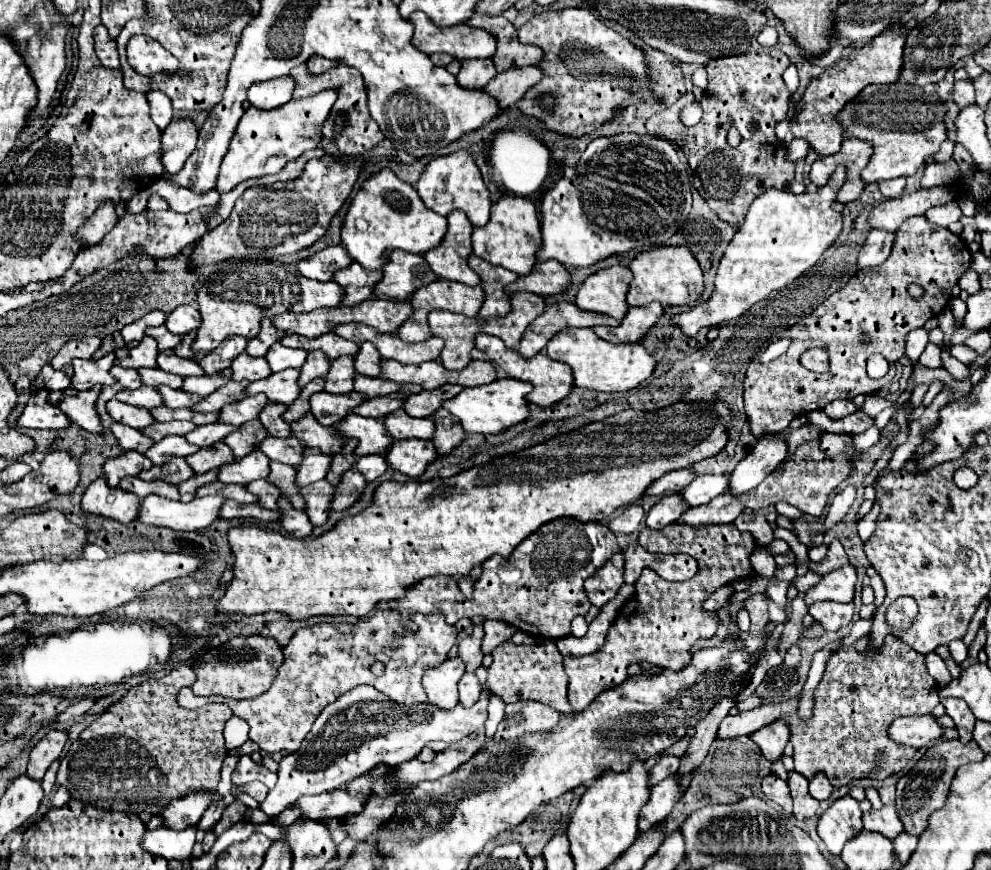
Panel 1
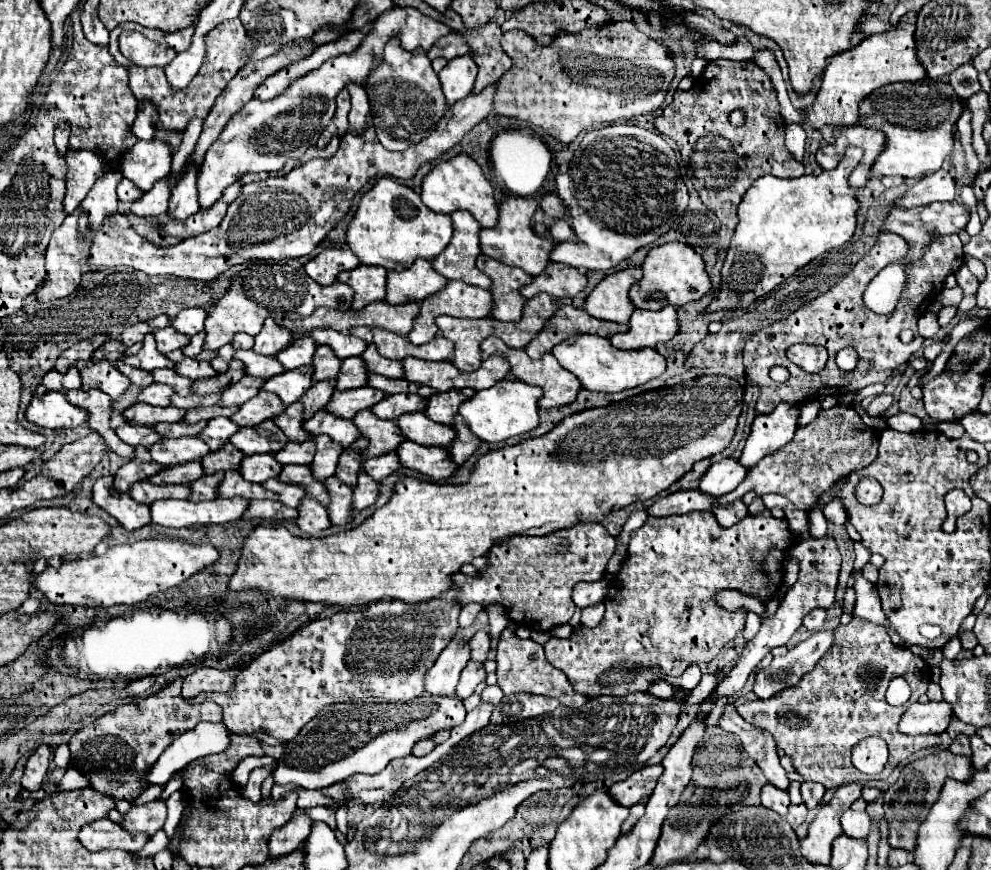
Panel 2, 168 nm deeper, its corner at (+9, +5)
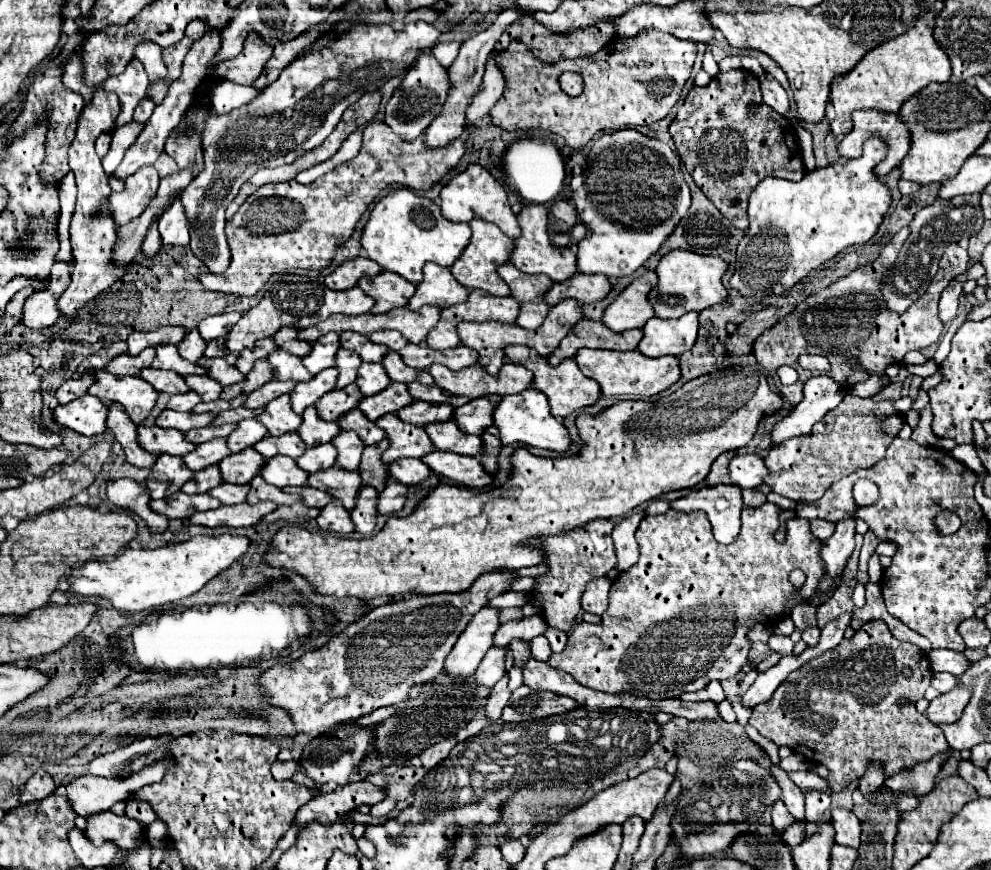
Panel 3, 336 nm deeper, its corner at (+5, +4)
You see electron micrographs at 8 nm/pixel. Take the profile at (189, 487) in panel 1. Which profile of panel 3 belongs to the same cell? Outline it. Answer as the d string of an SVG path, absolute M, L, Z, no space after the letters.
M222 483L222 485L214 487L208 493L212 497L220 499L222 505L234 505L234 503L244 503L248 491L250 491L250 485L230 485L230 483Z

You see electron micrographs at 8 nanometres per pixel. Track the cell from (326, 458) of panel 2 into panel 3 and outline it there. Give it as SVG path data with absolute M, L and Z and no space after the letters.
M344 431L340 433L334 441L334 447L338 449L338 465L348 471L356 471L360 467L360 457L362 449L366 447L362 439L354 431Z

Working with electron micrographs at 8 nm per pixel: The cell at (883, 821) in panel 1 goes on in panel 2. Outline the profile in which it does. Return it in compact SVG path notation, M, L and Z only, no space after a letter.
M846 810L842 814L842 828L844 834L852 836L852 838L866 838L870 832L872 820L866 812L856 812L856 810Z

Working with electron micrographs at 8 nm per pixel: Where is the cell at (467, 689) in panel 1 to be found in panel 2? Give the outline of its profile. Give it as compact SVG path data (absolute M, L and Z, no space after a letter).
M470 660L468 666L462 670L460 682L458 682L458 686L456 686L456 696L458 696L460 700L468 698L468 696L476 690L476 686L478 686L480 682L484 682L484 680L486 680L486 672L484 672L482 664Z

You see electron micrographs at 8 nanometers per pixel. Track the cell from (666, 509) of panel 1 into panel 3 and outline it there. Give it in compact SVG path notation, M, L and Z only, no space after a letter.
M712 485L672 501L676 511L704 511L716 531L716 541L722 545L732 543L740 531L740 507L744 503L736 485Z

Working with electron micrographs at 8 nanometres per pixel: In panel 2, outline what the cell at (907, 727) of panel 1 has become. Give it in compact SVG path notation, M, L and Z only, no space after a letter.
M928 702L912 704L898 722L898 730L906 736L940 734L946 730L952 716L948 702Z

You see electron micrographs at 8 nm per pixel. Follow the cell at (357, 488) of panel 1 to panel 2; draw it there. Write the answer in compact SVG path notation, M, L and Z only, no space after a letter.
M358 472L358 484L352 486L352 508L364 510L366 506L372 506L378 496L378 486L372 478L366 478L368 474Z

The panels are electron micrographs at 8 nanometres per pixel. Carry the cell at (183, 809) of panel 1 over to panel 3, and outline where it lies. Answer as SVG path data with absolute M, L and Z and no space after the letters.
M102 811L88 815L86 821L88 827L84 829L84 835L96 847L100 847L104 841L112 841L120 849L134 849L138 841L144 839L144 827L140 827L140 823L132 823L132 819L128 819L126 815L118 817L112 811Z

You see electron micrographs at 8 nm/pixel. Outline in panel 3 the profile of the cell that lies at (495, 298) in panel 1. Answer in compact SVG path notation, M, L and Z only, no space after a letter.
M504 263L502 267L498 267L498 275L508 283L508 287L512 289L512 297L520 303L516 325L524 329L538 329L548 315L550 307L544 301L544 295L552 289L554 281L548 275L522 273L512 263Z

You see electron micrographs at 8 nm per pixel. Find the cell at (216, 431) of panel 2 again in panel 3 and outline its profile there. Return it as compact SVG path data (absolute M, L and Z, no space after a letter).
M244 419L238 423L238 429L228 437L228 447L232 447L232 453L240 453L258 441L268 437L268 429L262 423L256 423L256 419Z

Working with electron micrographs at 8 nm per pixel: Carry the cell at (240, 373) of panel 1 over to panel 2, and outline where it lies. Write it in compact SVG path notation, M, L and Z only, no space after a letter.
M236 350L234 358L244 364L246 374L256 378L270 378L284 372L280 362L276 362L272 356L262 356L262 354L256 354L254 350Z

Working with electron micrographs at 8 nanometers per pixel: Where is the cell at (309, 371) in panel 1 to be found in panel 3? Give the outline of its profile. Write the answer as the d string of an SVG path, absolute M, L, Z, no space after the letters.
M340 349L338 355L336 355L336 369L340 371L336 387L344 389L346 385L354 383L356 377L358 377L358 367L360 365L362 365L360 355L356 355L354 351L348 351L348 349Z

